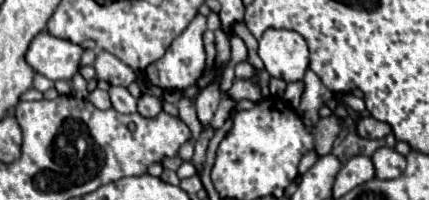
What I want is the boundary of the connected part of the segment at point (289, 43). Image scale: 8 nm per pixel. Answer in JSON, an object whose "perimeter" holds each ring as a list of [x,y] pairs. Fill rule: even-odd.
{"perimeter":[[[268,28],[260,38],[258,56],[270,76],[284,78],[286,82],[302,80],[308,68],[306,40],[286,28]]]}

